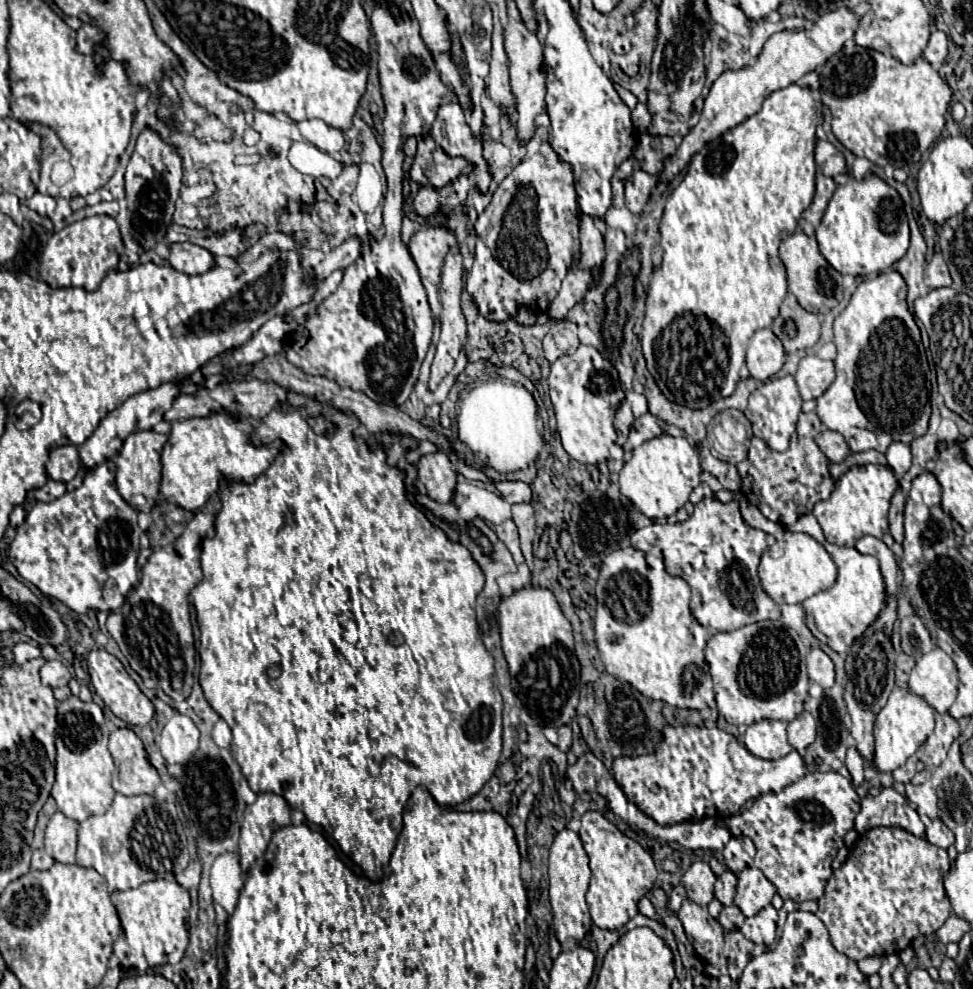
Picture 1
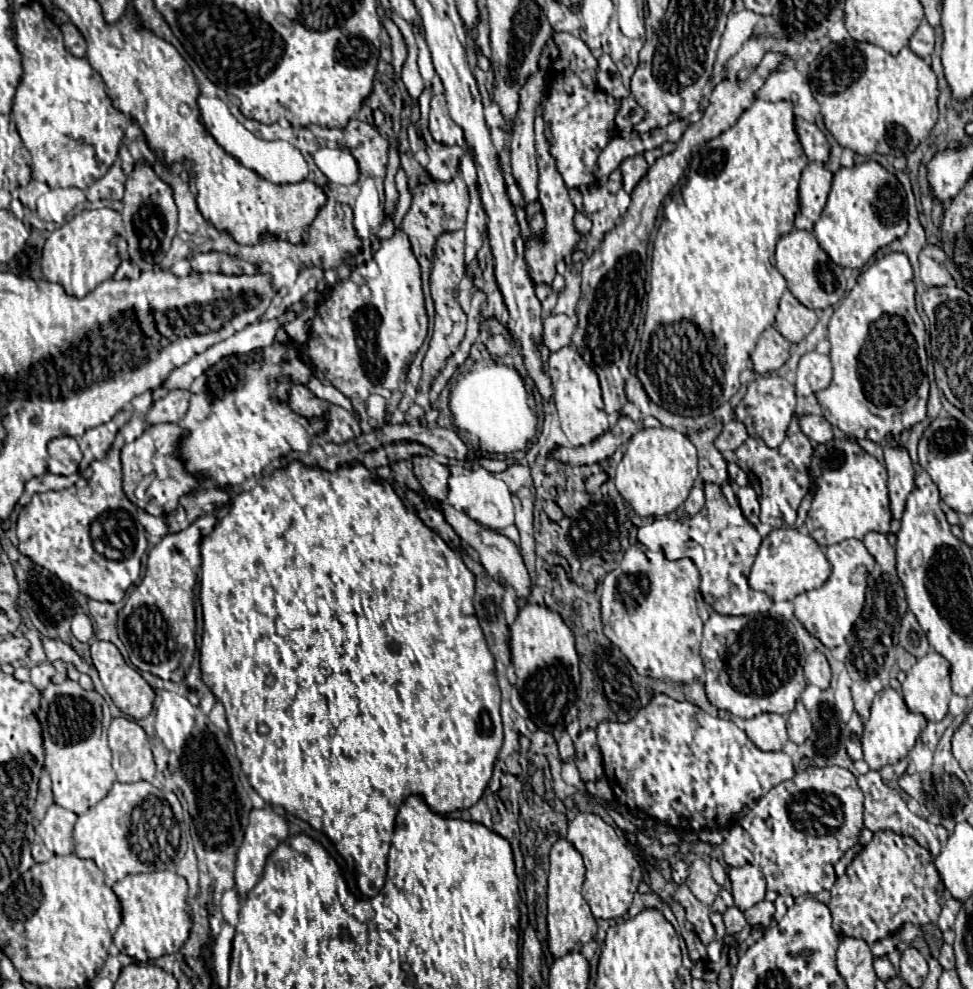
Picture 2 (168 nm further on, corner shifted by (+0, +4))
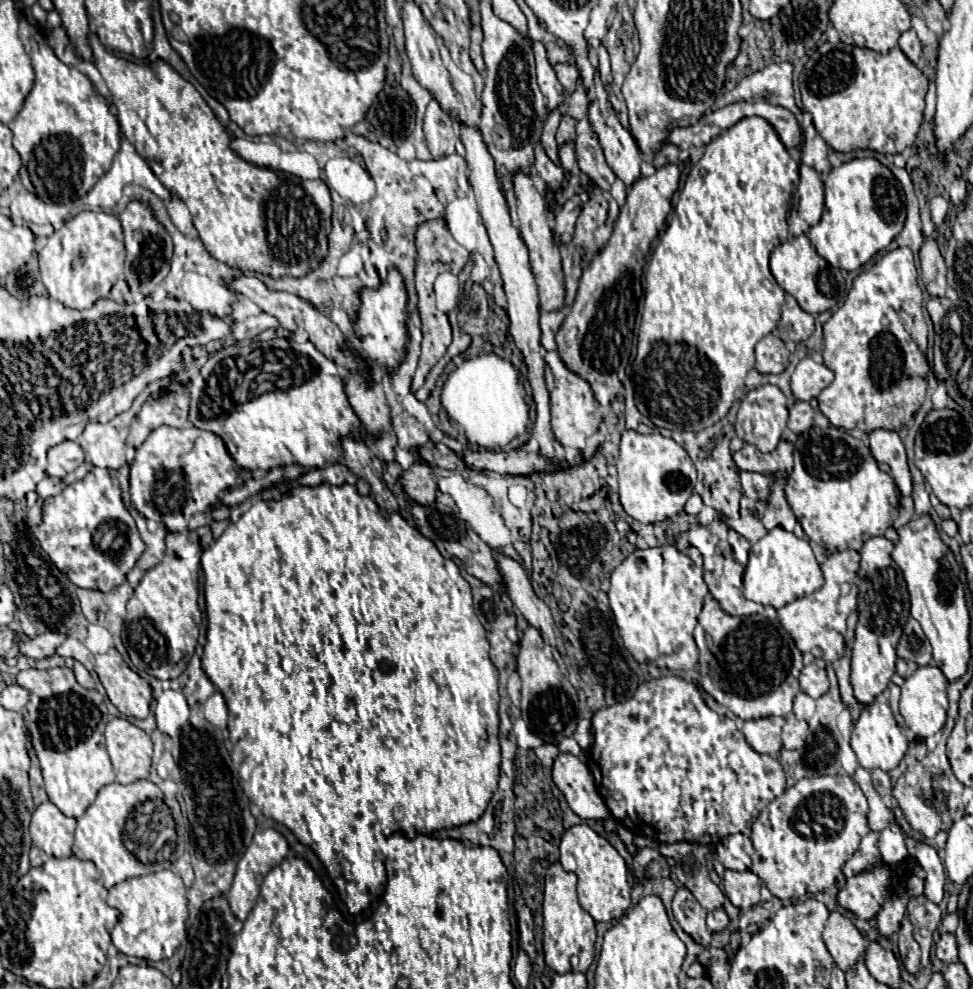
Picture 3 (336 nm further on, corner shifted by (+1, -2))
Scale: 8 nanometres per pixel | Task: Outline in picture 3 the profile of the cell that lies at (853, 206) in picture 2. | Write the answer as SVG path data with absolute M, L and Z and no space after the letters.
M854 159L850 163L844 163L842 167L836 167L828 173L824 181L824 213L818 225L814 225L808 233L810 243L816 247L816 251L834 267L854 271L862 267L874 253L888 247L890 241L902 231L906 221L906 209L904 209L904 189L898 183L898 179L890 173L888 167L884 167L876 159Z

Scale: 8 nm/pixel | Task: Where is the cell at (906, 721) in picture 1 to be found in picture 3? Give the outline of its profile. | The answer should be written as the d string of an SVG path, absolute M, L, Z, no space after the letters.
M874 701L870 707L866 705L860 713L858 723L852 729L852 737L850 737L850 745L858 757L858 763L872 771L872 769L884 769L884 771L892 771L894 767L900 765L900 761L904 759L906 751L908 751L908 737L906 737L906 729L902 725L896 723L892 709L888 707L888 703L880 703Z

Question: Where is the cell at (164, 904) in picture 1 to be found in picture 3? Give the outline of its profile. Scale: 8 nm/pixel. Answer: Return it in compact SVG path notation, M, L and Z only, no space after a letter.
M172 871L142 875L114 885L108 891L108 905L120 911L120 925L116 925L112 931L112 943L120 953L128 957L138 957L146 961L168 959L186 939L186 887L182 879Z

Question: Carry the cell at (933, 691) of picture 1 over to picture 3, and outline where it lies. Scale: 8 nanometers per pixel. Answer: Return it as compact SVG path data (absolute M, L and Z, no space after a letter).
M926 665L918 667L902 685L902 697L900 697L900 715L904 717L906 727L920 739L932 737L938 733L946 721L946 711L948 711L948 679L936 665Z

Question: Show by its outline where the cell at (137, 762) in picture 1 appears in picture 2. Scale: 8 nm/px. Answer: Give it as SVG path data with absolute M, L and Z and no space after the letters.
M127 717L113 719L109 725L109 749L113 751L113 762L111 752L111 767L115 769L115 783L133 783L133 781L149 781L151 783L153 781L155 761L151 755L151 745L149 745L149 739L147 739L143 727L139 727L137 721L127 719Z

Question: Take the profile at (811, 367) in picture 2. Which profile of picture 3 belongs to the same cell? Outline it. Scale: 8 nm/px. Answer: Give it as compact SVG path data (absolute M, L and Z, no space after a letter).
M804 357L792 373L792 393L798 401L810 401L818 397L818 393L826 389L832 383L832 379L834 373L826 365Z

